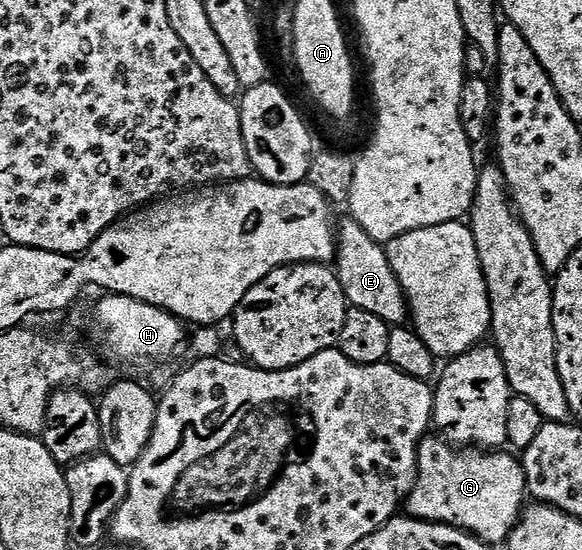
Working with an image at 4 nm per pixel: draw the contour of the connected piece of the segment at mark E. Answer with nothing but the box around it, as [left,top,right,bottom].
[333,218,409,326]

